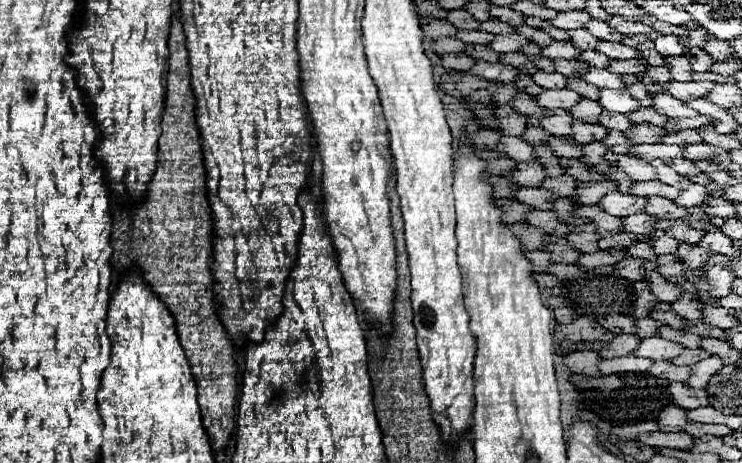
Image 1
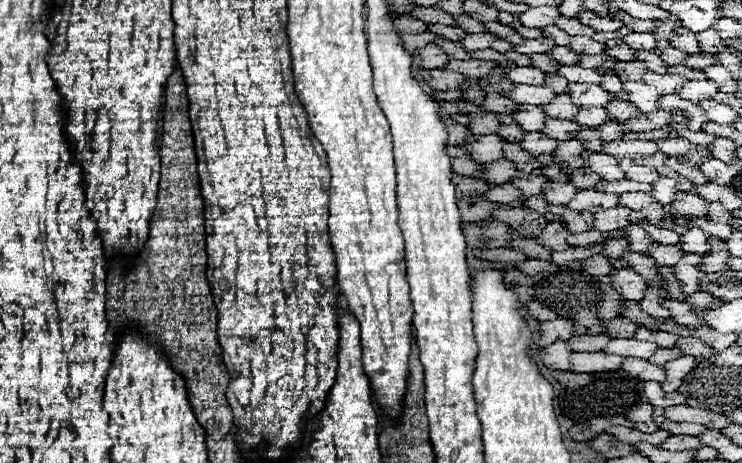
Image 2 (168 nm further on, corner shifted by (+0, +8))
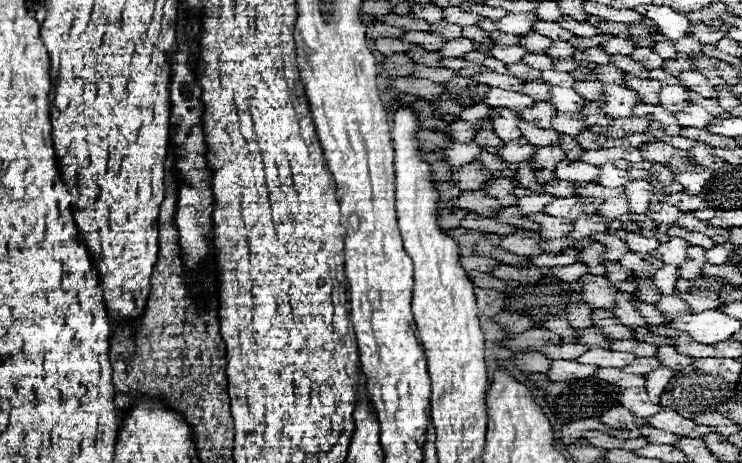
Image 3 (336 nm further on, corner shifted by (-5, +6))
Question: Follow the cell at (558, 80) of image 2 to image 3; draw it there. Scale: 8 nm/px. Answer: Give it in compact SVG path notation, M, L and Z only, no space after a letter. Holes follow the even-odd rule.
M528 81L528 83L524 83L520 93L532 97L534 101L548 101L550 99L550 85L546 85L544 81Z

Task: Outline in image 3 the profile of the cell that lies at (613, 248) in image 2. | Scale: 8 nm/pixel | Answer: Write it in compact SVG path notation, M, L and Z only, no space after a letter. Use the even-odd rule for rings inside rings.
M592 243L592 245L588 245L588 247L578 251L578 261L588 265L588 267L594 267L596 263L604 261L602 255L604 255L604 247L600 243Z

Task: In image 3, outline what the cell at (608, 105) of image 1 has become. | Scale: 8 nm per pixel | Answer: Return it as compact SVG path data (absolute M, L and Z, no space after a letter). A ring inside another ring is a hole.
M550 87L550 103L556 111L580 111L582 105L586 103L574 89L566 87Z

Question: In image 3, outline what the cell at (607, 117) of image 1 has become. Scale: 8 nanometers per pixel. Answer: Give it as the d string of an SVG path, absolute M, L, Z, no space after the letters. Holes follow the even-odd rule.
M558 113L556 119L552 119L552 129L560 135L578 135L586 125L580 113Z

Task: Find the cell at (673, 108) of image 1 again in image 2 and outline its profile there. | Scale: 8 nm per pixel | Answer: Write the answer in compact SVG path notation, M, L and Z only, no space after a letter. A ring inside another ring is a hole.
M631 81L631 83L625 83L625 91L629 93L629 101L639 109L643 109L643 113L651 113L659 109L659 95L657 95L657 89L653 89L653 85Z

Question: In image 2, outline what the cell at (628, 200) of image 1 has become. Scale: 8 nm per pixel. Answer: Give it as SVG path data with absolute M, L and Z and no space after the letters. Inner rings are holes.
M583 189L569 201L567 207L575 209L575 211L597 213L601 209L609 209L609 207L617 207L617 205L619 205L619 195L603 193L597 189Z

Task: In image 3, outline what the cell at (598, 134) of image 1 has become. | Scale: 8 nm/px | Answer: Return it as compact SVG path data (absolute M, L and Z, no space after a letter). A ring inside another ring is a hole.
M520 121L520 133L522 133L522 139L526 139L526 143L530 143L534 147L558 145L558 137L560 137L552 129L540 129L534 123L522 123L522 121Z

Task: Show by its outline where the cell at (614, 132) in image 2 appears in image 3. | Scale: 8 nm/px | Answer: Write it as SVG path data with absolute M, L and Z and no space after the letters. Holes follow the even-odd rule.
M586 129L586 131L580 131L580 133L574 137L574 141L576 141L584 151L588 151L588 149L600 149L600 147L606 143L606 137L604 137L604 135L598 135L598 133L590 133L590 131Z

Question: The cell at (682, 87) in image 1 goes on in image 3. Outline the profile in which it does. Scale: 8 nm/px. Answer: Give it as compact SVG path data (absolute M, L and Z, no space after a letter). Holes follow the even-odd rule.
M626 75L624 87L636 91L640 97L640 103L658 103L658 91L660 91L662 83L652 81L652 79L638 79L634 75Z

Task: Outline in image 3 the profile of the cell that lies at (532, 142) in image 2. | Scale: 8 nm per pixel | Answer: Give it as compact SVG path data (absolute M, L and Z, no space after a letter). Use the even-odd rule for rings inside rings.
M516 139L502 145L496 155L500 155L500 159L504 159L506 163L522 163L522 161L528 161L534 151L536 147L530 147L524 139Z

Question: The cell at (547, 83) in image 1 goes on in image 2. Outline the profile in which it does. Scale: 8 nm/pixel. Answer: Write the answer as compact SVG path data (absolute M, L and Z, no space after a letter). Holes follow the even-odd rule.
M515 67L507 73L507 77L513 83L527 83L527 85L543 85L547 79L547 73L541 73L535 67Z

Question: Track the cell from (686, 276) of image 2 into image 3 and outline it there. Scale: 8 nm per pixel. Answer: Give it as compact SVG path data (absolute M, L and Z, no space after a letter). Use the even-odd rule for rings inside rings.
M662 265L656 275L652 277L654 281L654 287L658 293L662 295L668 295L674 291L674 285L678 281L678 267L670 267L670 265Z

